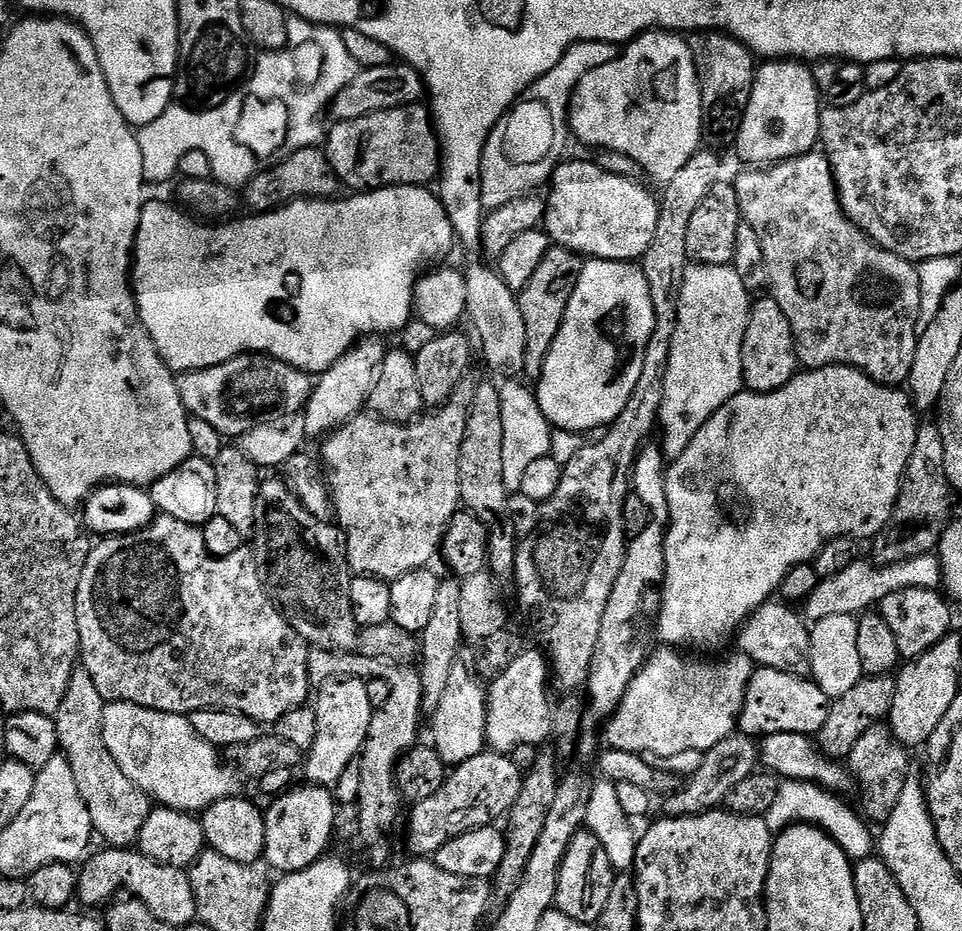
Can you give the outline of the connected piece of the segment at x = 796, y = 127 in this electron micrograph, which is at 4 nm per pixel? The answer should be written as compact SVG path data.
M795 59L761 63L756 70L750 106L746 106L734 151L748 166L771 166L795 156L805 156L817 147L821 111L822 94L807 63Z

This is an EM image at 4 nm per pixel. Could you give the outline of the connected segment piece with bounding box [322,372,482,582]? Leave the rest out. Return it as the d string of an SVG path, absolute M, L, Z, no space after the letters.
M469 373L451 399L411 424L391 424L379 416L361 414L323 441L322 468L353 573L391 582L437 559L448 524L461 507L458 454L462 454L466 418L481 382L481 376Z

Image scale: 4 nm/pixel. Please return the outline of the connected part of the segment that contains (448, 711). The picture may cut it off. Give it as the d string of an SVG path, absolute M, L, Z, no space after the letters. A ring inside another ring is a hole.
M464 662L456 663L453 672L450 673L450 686L446 686L446 694L442 694L442 702L438 704L438 710L430 716L432 719L430 743L438 750L444 763L449 766L466 762L486 748L488 693L486 684L479 680L481 677L473 672L464 665Z

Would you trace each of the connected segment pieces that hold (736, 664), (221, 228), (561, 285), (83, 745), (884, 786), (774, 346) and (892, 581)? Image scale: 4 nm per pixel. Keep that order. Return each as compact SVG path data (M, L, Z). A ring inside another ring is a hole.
M664 646L659 649L661 652L653 651L648 659L644 661L644 667L630 682L630 686L624 695L624 702L621 704L613 715L612 719L607 721L608 728L608 744L609 749L617 748L623 752L639 752L647 754L652 758L661 756L669 756L670 754L682 754L686 750L694 750L695 752L709 752L714 746L718 746L718 742L722 742L726 737L733 735L737 731L740 722L740 713L744 711L744 703L748 701L748 687L752 684L754 675L754 665L749 656L743 654L735 654L736 656L728 656L725 660L720 660L717 664L707 664L704 660L687 660L687 655L681 654L679 651L673 650L671 647Z
M398 186L348 194L345 200L294 200L290 204L285 204L283 208L277 208L275 212L247 214L248 216L242 217L241 220L232 218L227 222L213 224L193 218L175 203L163 204L160 200L149 199L144 205L144 213L136 235L136 250L132 258L132 291L136 294L136 305L142 322L150 338L154 338L154 346L158 346L158 354L162 354L168 367L176 374L218 366L230 358L241 356L244 352L262 352L303 372L319 374L330 370L330 366L334 366L347 356L357 343L365 338L384 334L380 332L402 331L407 326L408 319L413 319L414 316L416 284L429 269L441 263L439 260L451 250L452 244L454 248L454 233L444 203L435 191L428 191L432 190L424 186Z
M554 246L543 259L542 266L534 274L534 278L526 285L523 292L519 293L518 299L522 318L526 322L526 366L524 370L529 377L531 375L532 378L539 377L540 372L544 369L544 359L547 358L548 351L566 318L566 306L570 306L570 298L574 298L574 286L578 286L578 278L582 278L585 263L585 257L581 256L580 253L571 252L568 248Z
M74 678L66 690L66 698L62 698L62 706L54 714L56 729L58 730L59 751L68 757L70 766L74 770L74 782L78 782L78 794L82 794L82 802L86 802L86 810L90 810L92 826L97 837L105 841L105 845L113 848L132 848L140 839L142 822L152 813L153 801L126 774L122 774L122 766L114 762L114 754L106 750L106 742L102 734L102 718L106 701L102 694L98 694L98 686L87 678Z
M884 722L866 730L866 734L858 738L854 750L850 750L846 767L855 787L856 784L860 787L863 815L873 825L882 826L890 818L890 814L894 814L894 806L898 806L898 798L902 798L902 790L906 790L906 782L910 775L908 756L910 756L909 749L896 741L891 728Z
M768 294L757 300L760 301L757 304L755 301L748 309L748 325L742 342L744 388L749 392L773 392L786 386L798 374L796 339L786 314L782 314L782 306Z
M936 554L927 556L909 555L897 559L897 564L884 564L879 568L876 564L867 564L867 559L855 560L846 570L833 576L825 576L820 585L810 594L810 598L802 605L802 612L809 621L822 618L834 618L834 614L846 614L859 617L869 610L875 609L890 594L898 594L898 590L911 588L939 589L944 584L944 570L940 557Z

